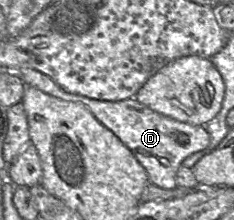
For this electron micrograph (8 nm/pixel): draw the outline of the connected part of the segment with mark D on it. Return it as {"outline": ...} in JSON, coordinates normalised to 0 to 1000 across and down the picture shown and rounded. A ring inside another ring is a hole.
{"outline":[[[94,309],[81,341],[115,391],[141,391],[252,450],[368,482],[436,568],[560,682],[620,768],[641,832],[684,855],[761,850],[752,791],[782,732],[816,700],[876,682],[893,664],[897,623],[872,573],[816,568],[709,532],[603,473],[577,441],[517,459],[393,450],[278,414],[222,355],[141,309]]]}

